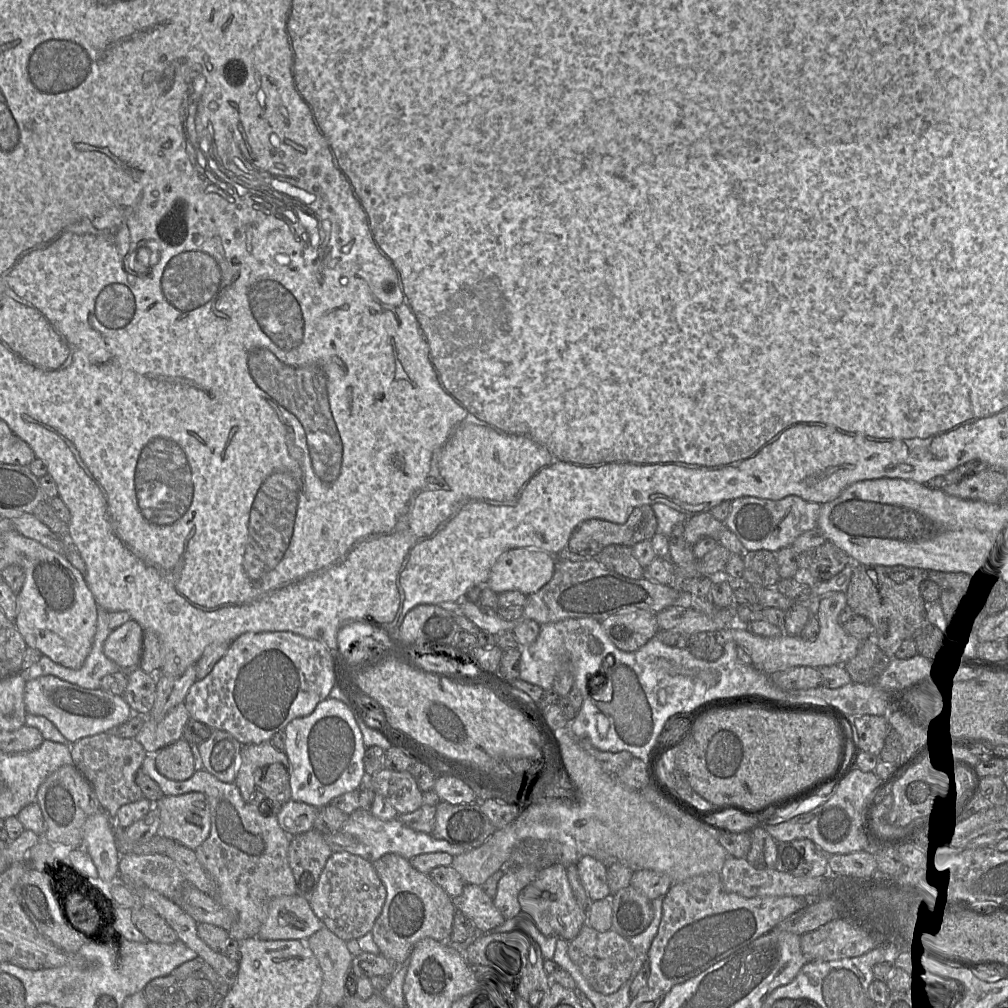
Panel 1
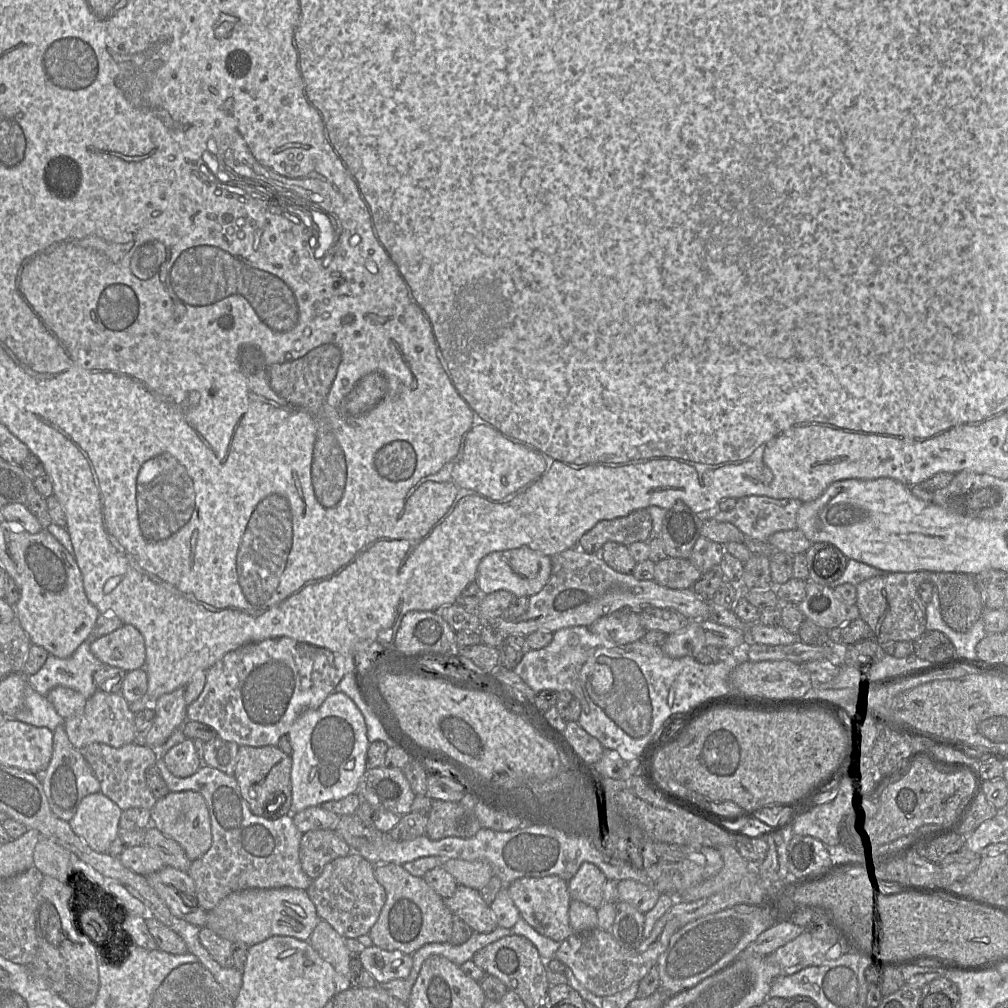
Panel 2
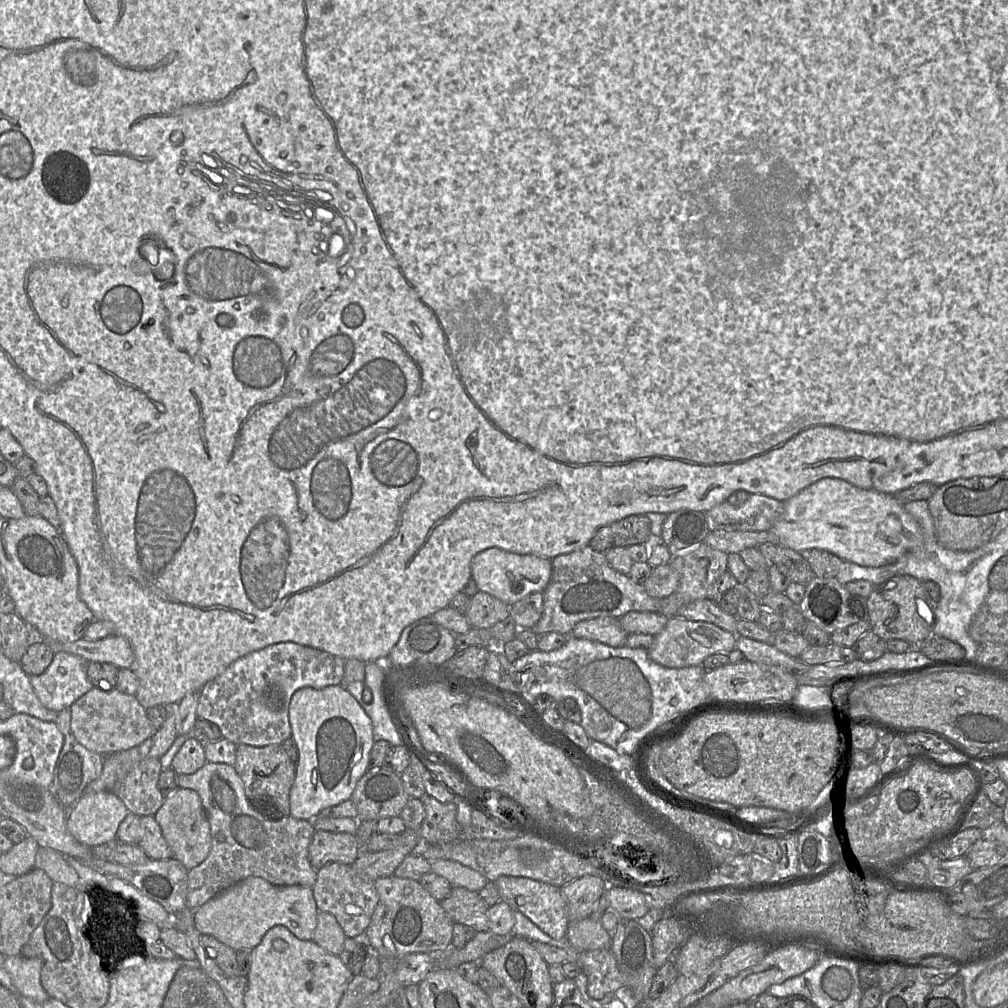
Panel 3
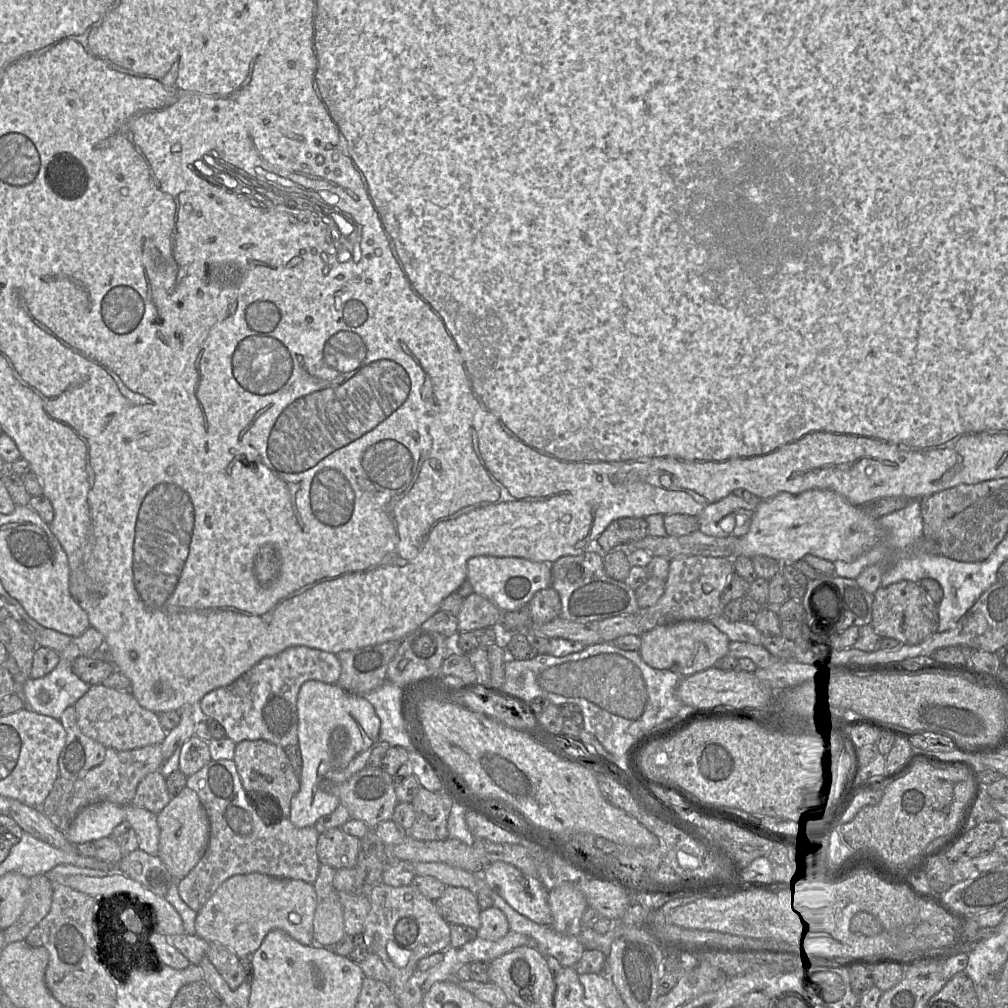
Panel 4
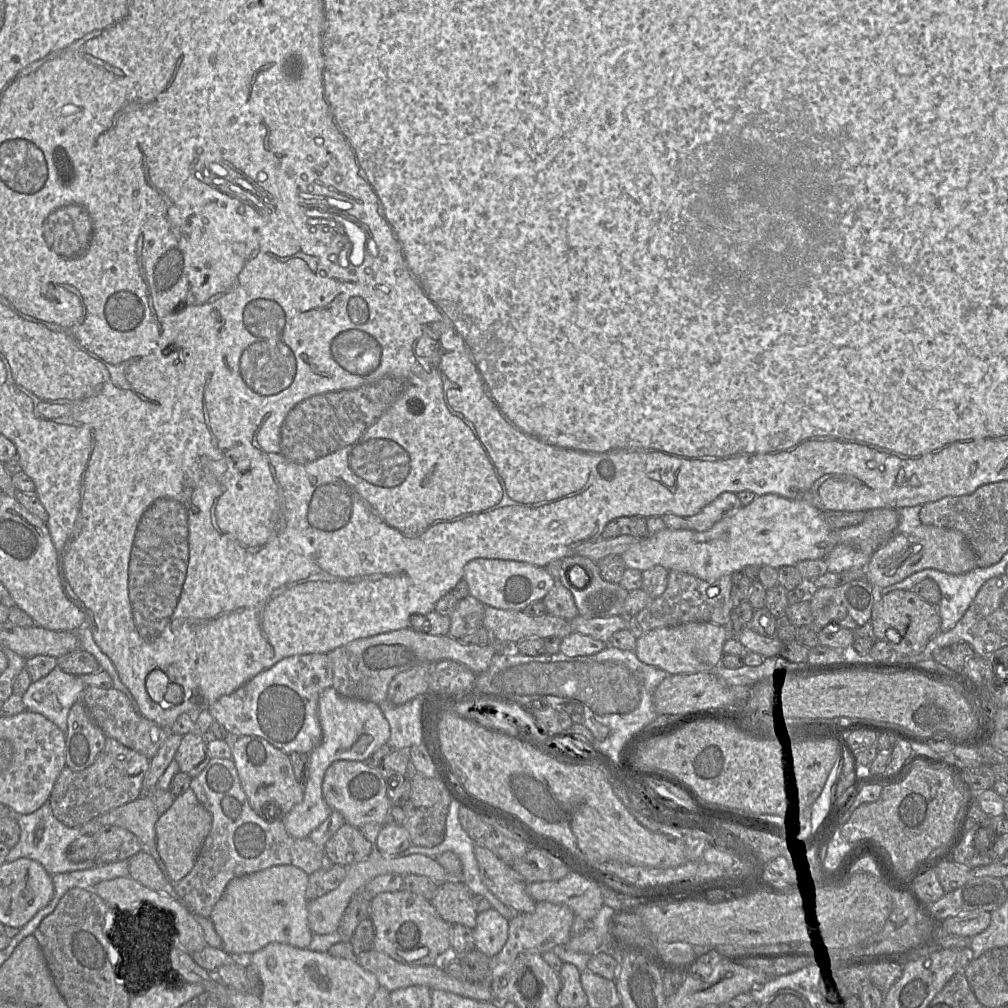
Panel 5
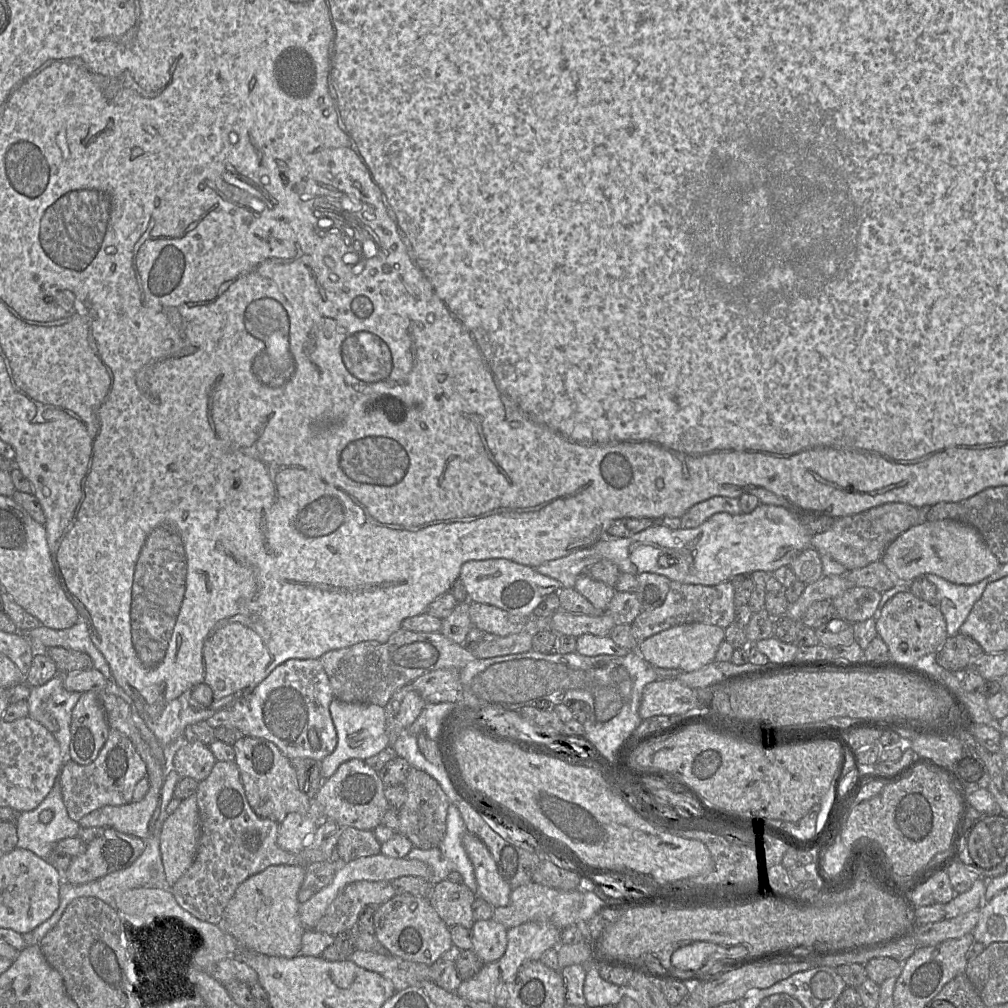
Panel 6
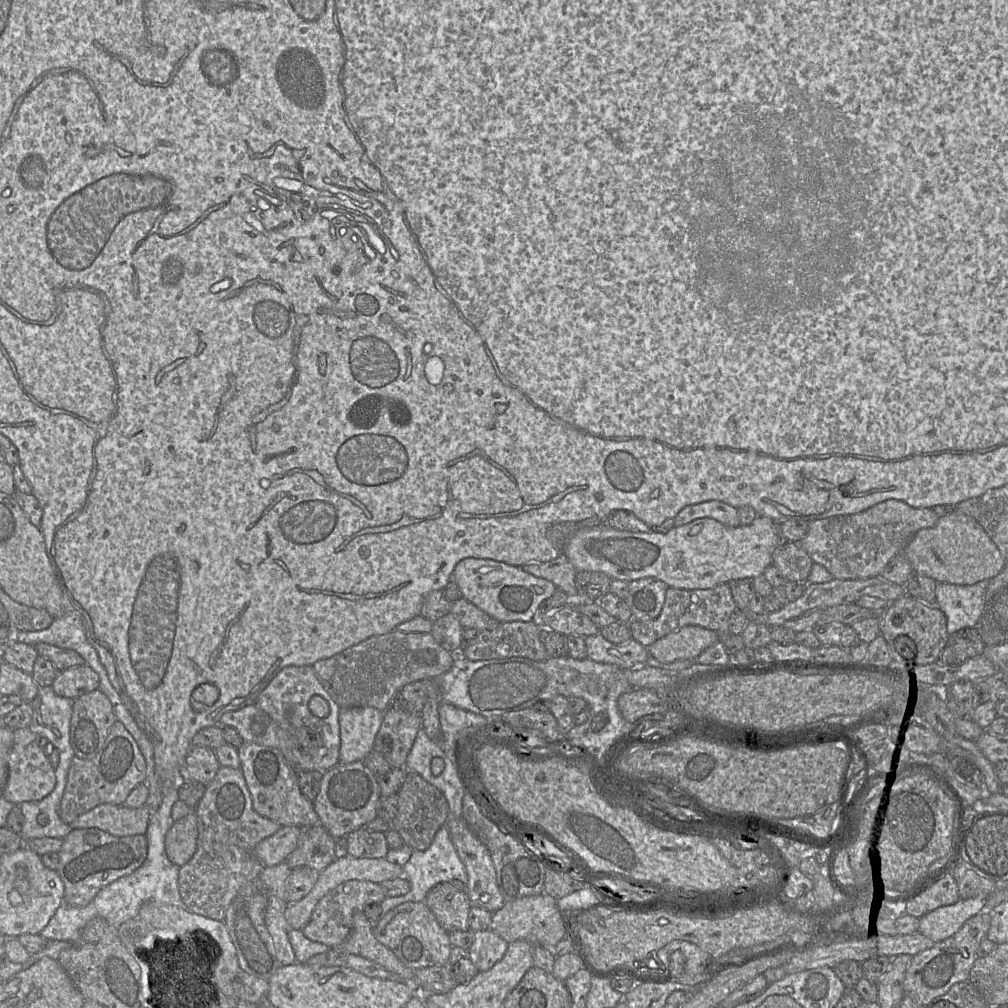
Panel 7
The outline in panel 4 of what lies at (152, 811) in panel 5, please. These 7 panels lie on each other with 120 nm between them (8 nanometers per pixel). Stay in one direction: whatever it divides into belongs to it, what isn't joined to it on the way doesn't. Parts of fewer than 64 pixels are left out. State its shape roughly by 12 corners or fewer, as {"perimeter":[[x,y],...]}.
{"perimeter":[[129,804],[125,817],[138,849],[157,855],[157,814]]}

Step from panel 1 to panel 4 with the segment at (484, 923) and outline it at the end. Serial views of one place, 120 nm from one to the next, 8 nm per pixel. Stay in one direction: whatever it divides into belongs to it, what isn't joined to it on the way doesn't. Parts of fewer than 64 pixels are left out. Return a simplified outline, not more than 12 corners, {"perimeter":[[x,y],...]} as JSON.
{"perimeter":[[446,886],[434,901],[449,924],[480,928],[474,889]]}

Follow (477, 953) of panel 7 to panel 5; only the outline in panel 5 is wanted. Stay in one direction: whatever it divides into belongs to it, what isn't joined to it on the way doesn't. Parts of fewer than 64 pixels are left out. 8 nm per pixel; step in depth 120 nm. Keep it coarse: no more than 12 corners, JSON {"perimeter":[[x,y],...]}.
{"perimeter":[[496,909],[480,912],[475,948],[488,957],[508,939],[509,920]]}

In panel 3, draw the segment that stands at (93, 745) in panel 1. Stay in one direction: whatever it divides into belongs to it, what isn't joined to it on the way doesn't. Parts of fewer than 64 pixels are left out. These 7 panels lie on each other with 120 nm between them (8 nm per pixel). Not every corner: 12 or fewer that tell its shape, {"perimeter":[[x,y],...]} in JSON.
{"perimeter":[[160,759],[138,763],[112,793],[138,816],[154,816]]}

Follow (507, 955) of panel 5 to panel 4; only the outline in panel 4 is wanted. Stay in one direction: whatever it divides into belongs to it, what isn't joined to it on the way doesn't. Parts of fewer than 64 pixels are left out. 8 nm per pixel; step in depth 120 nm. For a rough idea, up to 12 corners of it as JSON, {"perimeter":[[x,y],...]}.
{"perimeter":[[578,885],[550,888],[551,927],[579,936],[588,902]]}

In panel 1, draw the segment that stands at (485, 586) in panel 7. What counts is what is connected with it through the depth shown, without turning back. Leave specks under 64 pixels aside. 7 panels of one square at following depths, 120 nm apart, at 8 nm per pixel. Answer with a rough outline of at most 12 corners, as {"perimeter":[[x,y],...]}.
{"perimeter":[[514,548],[498,558],[486,585],[528,596],[551,580],[554,555]]}

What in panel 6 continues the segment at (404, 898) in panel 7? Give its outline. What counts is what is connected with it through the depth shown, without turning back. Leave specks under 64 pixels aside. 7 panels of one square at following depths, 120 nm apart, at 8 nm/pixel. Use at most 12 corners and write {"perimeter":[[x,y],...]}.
{"perimeter":[[456,804],[447,810],[438,847],[413,847],[407,859],[431,867],[435,885],[456,871],[476,894],[474,867],[463,844],[467,832]]}

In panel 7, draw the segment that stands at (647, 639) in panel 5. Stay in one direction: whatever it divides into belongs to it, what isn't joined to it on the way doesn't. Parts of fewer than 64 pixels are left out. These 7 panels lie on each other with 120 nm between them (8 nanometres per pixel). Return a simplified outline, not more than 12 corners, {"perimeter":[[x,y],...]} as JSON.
{"perimeter":[[684,626],[647,646],[661,663],[695,660],[719,633]]}

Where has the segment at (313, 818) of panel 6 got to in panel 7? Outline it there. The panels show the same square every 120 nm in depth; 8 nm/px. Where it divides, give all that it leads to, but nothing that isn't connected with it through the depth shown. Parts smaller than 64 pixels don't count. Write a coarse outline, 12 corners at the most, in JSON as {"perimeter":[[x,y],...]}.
{"perimeter":[[282,826],[254,848],[264,867],[296,849],[302,828]]}

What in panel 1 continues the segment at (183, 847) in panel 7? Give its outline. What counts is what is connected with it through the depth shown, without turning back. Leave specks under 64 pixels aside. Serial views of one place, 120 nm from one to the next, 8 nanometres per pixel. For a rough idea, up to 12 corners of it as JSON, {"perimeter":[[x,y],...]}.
{"perimeter":[[202,792],[163,796],[159,834],[196,850],[211,831]]}

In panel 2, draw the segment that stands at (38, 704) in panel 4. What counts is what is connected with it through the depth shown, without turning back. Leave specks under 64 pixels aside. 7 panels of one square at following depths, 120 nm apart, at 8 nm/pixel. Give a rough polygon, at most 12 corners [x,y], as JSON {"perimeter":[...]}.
{"perimeter":[[92,631],[69,658],[49,654],[28,684],[42,696],[62,686],[87,699],[106,665]]}

